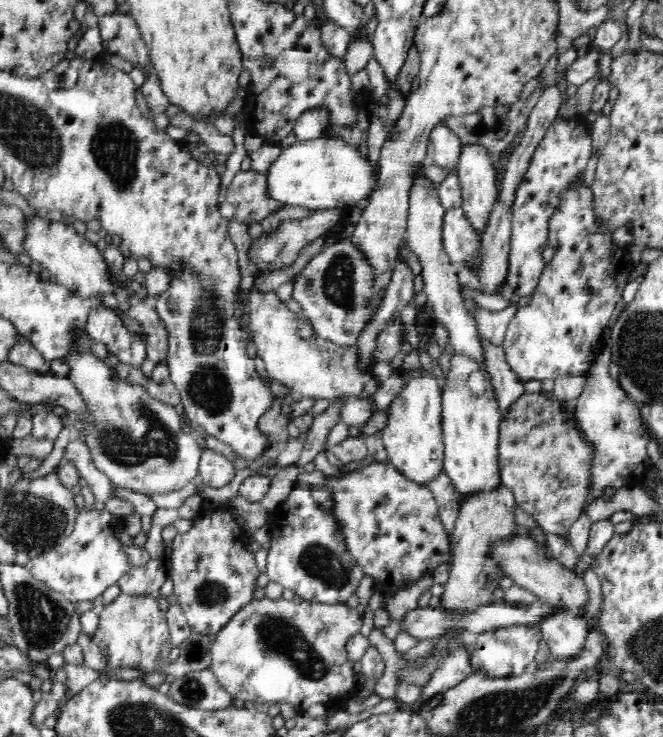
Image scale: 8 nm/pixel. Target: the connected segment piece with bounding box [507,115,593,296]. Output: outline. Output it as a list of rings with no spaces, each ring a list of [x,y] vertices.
[[[584,116],[558,117],[548,127],[544,139],[538,144],[530,167],[518,186],[512,204],[512,236],[510,242],[508,286],[518,296],[530,296],[538,286],[545,264],[542,253],[550,246],[549,224],[562,202],[562,194],[582,184],[583,174],[593,154],[591,132]]]

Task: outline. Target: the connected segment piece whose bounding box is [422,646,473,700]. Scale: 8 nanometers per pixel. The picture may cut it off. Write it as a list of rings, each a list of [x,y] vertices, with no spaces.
[[[463,646],[446,659],[432,672],[431,679],[422,686],[422,700],[428,700],[436,693],[454,688],[459,681],[473,674],[470,656]]]

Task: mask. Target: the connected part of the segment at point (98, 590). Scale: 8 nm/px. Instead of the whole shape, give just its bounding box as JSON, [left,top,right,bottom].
[25,494,131,603]

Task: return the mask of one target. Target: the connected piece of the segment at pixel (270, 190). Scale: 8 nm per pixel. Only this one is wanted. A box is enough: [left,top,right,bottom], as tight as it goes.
[267,137,377,210]

